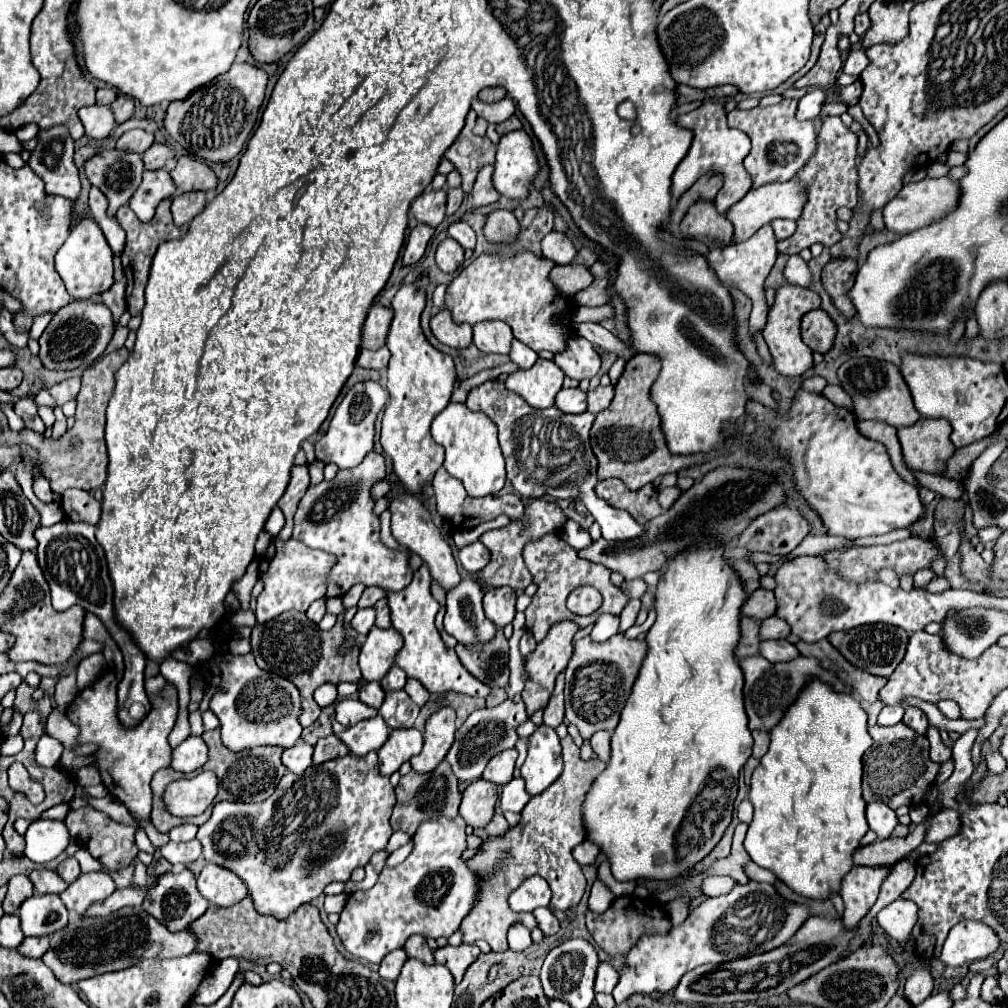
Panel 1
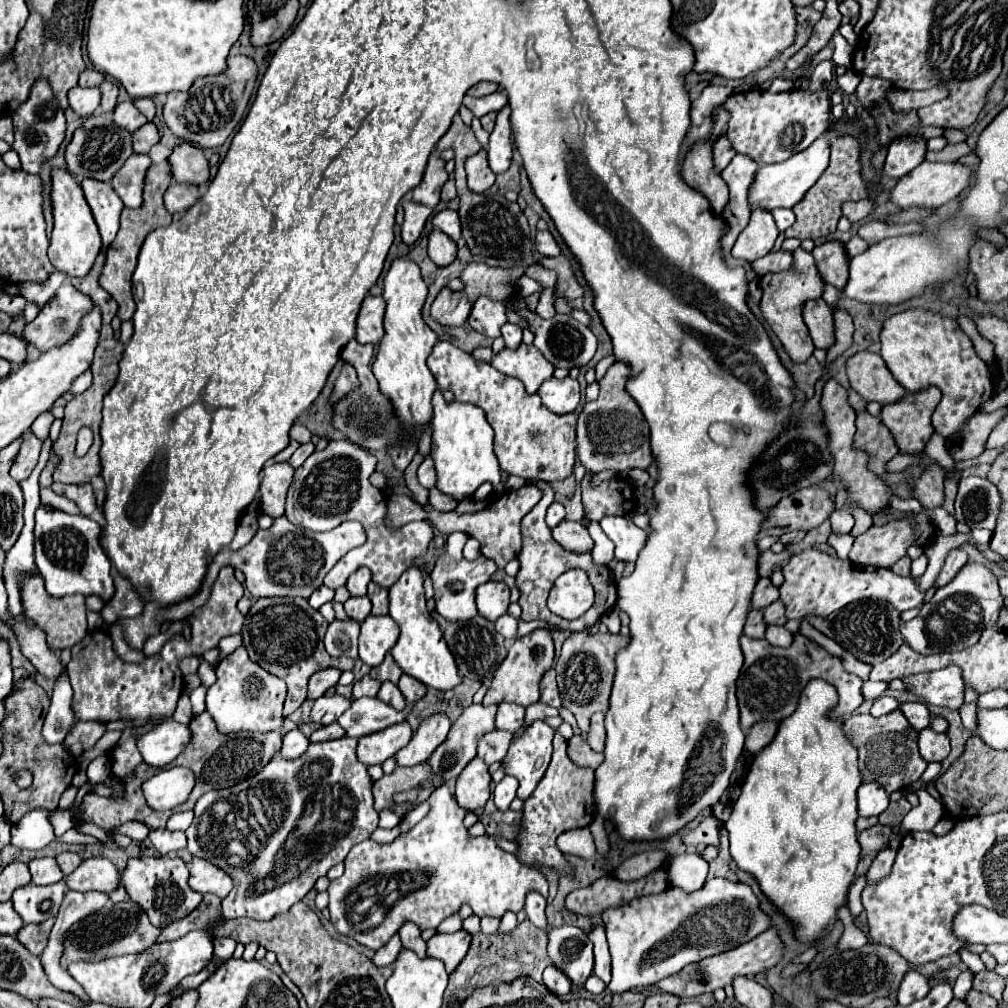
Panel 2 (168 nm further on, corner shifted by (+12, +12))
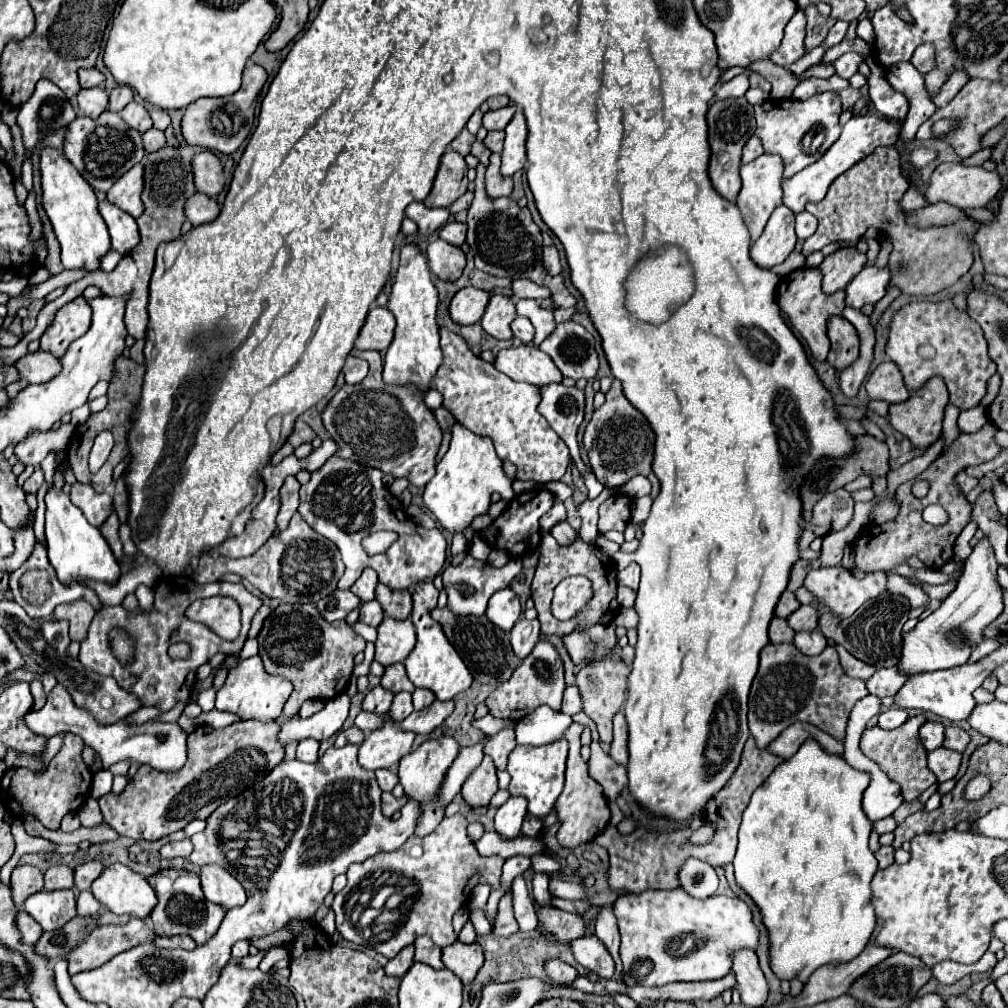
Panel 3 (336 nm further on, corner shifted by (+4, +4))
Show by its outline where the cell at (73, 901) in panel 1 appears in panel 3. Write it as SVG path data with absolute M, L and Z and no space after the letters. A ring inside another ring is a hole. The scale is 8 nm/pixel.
M124 864L108 866L90 890L100 904L118 916L128 914L146 920L158 902L150 882Z

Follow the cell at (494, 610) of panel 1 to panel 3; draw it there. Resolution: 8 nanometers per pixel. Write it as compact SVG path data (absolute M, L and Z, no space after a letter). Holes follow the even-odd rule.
M504 588L504 590L498 590L498 592L490 598L486 616L488 616L490 622L494 622L498 628L510 632L512 626L518 622L520 612L522 612L522 606L520 606L518 596L516 596L510 588Z

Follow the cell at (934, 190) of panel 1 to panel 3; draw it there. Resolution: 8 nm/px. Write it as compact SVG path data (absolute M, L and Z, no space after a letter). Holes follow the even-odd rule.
M940 164L930 180L928 190L924 192L930 204L936 204L940 200L954 204L960 210L966 208L980 208L986 206L996 198L996 194L1002 190L1002 178L996 172L988 172L982 166L964 166L964 164Z

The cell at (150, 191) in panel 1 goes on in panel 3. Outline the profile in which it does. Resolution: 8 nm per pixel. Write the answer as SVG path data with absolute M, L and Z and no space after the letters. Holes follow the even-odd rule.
M142 164L130 168L126 174L122 174L122 178L118 178L118 182L114 182L114 186L108 190L108 196L106 196L108 202L112 202L114 206L118 206L120 210L128 212L134 218L138 218L144 210L140 200L140 192L144 186L142 174L144 174Z

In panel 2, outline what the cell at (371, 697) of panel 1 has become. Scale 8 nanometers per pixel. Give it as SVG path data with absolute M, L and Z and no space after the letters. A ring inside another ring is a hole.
M364 676L362 680L354 682L354 698L362 698L362 696L376 696L380 690L380 682L370 678L370 676Z

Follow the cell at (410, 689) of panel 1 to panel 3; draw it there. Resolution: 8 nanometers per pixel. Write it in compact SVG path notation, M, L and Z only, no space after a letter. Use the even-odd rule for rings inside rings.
M418 688L412 696L414 696L414 710L422 710L422 708L430 706L436 700L430 690L422 690L422 688Z

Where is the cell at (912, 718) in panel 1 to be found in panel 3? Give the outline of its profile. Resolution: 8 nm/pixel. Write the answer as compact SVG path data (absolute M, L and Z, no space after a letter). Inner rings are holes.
M926 722L922 728L920 728L920 738L922 738L922 744L928 752L936 750L942 746L944 742L944 726L942 724L936 724L936 722Z

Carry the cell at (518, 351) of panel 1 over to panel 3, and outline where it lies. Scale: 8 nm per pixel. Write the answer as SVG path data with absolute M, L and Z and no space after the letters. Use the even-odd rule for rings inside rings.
M516 316L514 322L512 322L512 332L514 332L514 338L518 338L520 342L524 344L530 344L532 338L534 338L534 326L528 318L524 316Z

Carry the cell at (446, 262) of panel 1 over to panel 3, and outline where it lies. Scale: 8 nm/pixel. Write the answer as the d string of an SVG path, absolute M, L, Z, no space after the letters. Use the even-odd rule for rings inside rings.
M434 240L426 248L426 258L430 264L430 272L446 282L454 282L462 276L466 266L466 256L458 246L448 244L446 240Z

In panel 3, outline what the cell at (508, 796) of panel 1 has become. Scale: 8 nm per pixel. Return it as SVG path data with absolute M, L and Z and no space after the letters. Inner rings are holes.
M512 796L496 812L496 832L506 840L518 838L524 816L526 816L526 800L522 796Z

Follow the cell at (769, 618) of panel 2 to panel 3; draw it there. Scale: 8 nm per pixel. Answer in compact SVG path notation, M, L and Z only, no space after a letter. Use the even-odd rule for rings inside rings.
M800 606L800 610L794 612L788 622L796 632L812 632L818 626L818 610L814 606Z

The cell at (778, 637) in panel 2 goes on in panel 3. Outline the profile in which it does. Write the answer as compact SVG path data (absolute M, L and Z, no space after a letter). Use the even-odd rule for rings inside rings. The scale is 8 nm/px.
M814 630L814 632L798 632L796 638L794 638L794 644L802 654L816 656L828 646L828 640L826 640L824 634Z

